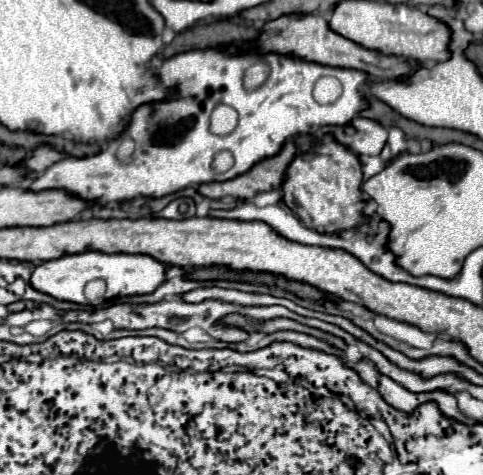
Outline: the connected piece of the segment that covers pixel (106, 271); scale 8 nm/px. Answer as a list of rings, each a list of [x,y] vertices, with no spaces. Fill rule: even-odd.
[[[88,250],[88,252],[42,262],[40,266],[34,268],[30,284],[36,290],[54,296],[56,300],[66,300],[66,302],[96,308],[104,300],[118,298],[118,296],[152,294],[166,280],[166,270],[168,270],[166,264],[162,264],[146,254],[104,254],[104,252]],[[96,278],[102,278],[108,288],[106,288],[106,294],[103,297],[90,301],[84,296],[84,286]]]

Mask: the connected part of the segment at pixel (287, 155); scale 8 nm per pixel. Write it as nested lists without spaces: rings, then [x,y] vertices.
[[[288,140],[276,156],[258,162],[248,172],[244,172],[232,180],[200,184],[198,192],[202,196],[214,198],[214,200],[220,200],[224,196],[232,196],[236,200],[250,200],[260,192],[280,188],[284,182],[284,176],[286,176],[286,168],[294,160],[294,156],[296,156],[296,144],[292,140]]]

